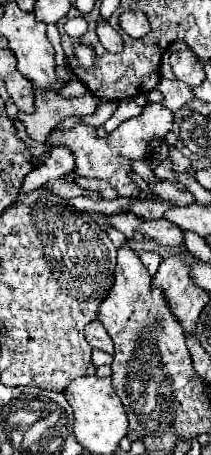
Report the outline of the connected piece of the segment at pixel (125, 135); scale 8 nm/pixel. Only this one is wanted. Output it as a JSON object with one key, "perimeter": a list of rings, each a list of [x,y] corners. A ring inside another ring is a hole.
{"perimeter":[[[147,103],[139,117],[131,117],[131,119],[123,121],[113,133],[109,133],[107,139],[97,137],[97,131],[91,125],[75,125],[71,131],[51,133],[51,145],[67,145],[73,149],[77,175],[87,177],[87,179],[109,181],[117,189],[119,195],[137,197],[139,187],[133,185],[127,175],[131,165],[123,165],[123,163],[131,163],[133,159],[147,159],[151,155],[147,149],[147,121],[155,121],[155,119],[159,119],[159,115],[163,117],[163,111],[157,111],[157,109],[165,109],[165,107],[161,103]]]}

